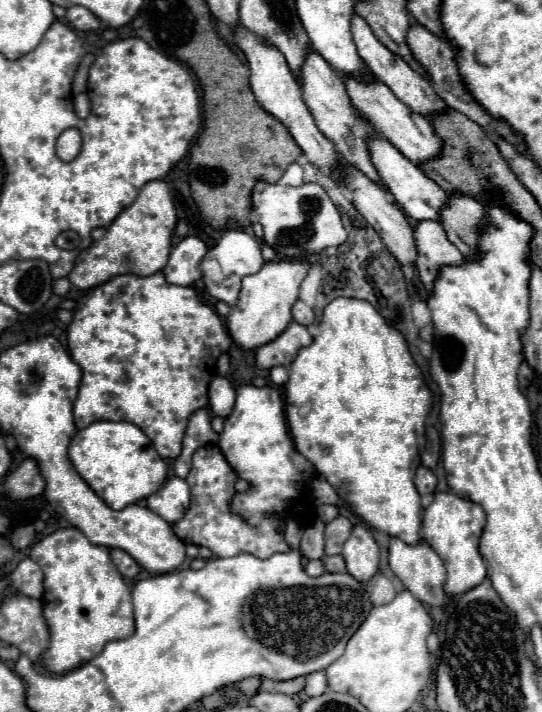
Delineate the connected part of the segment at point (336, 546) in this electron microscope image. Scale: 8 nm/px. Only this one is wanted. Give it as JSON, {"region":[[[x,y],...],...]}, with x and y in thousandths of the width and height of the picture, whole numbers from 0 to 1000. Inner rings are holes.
{"region":[[[635,725],[601,736],[601,778],[627,778],[635,758],[642,758],[649,747],[649,733]]]}

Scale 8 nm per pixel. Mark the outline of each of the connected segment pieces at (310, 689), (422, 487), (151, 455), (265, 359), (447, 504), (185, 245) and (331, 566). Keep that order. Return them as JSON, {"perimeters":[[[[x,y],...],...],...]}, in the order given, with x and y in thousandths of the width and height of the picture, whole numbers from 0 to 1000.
{"perimeters":[[[[576,944],[568,949],[568,958],[565,958],[565,966],[561,972],[568,978],[590,978],[605,969],[605,955],[601,955],[601,947],[598,944]]],[[[775,654],[768,663],[768,671],[764,671],[764,680],[775,694],[797,694],[804,688],[804,669],[793,657]]],[[[173,593],[137,612],[125,640],[162,683],[210,716],[225,716],[288,691],[310,666],[306,649],[280,629],[280,621],[244,593]]],[[[535,452],[531,461],[513,475],[472,489],[472,494],[469,494],[472,514],[476,517],[502,517],[502,514],[535,517],[550,492],[568,486],[572,480],[576,480],[576,472],[568,469],[565,458],[557,458],[550,452]]],[[[804,691],[801,697],[801,705],[782,716],[779,756],[819,787],[819,795],[827,801],[819,829],[830,837],[849,837],[897,812],[897,792],[882,775],[882,758],[897,736],[897,722],[886,708],[849,699],[834,691]]],[[[347,331],[328,340],[328,346],[314,354],[314,365],[303,374],[303,388],[314,399],[325,402],[354,402],[362,393],[373,390],[369,385],[369,365],[380,357],[380,343],[362,334]]],[[[598,781],[598,798],[605,803],[635,803],[638,801],[638,792],[635,792],[635,784],[631,781]]]]}

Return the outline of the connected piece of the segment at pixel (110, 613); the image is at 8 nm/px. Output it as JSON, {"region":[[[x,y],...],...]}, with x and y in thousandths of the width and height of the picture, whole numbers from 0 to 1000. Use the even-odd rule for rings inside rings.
{"region":[[[107,742],[92,753],[81,753],[55,770],[55,784],[66,787],[81,803],[81,868],[92,882],[92,907],[81,916],[81,924],[70,930],[81,941],[96,947],[114,947],[144,938],[151,930],[170,927],[188,916],[196,902],[236,896],[247,888],[247,860],[244,837],[225,809],[207,809],[214,798],[207,795],[196,767],[166,764],[162,756],[144,742]]]}

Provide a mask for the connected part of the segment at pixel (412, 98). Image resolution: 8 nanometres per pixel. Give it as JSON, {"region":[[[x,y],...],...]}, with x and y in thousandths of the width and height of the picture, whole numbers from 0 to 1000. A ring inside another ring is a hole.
{"region":[[[661,20],[649,25],[649,48],[653,48],[653,59],[657,59],[657,65],[661,65],[661,76],[664,76],[664,81],[679,90],[683,101],[686,101],[705,118],[712,118],[712,121],[727,129],[727,135],[731,135],[734,140],[742,140],[753,152],[760,152],[760,157],[779,160],[779,163],[790,166],[790,163],[797,163],[797,157],[819,157],[819,152],[827,152],[827,149],[819,146],[819,140],[812,140],[812,135],[804,135],[797,118],[793,118],[786,110],[779,110],[771,101],[764,101],[738,79],[723,76],[708,62],[701,62],[701,59],[694,56],[690,45],[683,42],[679,31],[675,31],[668,22],[661,22]]]}

